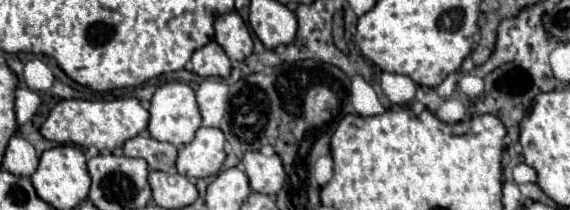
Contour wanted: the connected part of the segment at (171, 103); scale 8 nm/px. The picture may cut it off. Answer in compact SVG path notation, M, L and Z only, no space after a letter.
M173 81L173 83L165 83L163 87L159 87L151 99L151 107L149 107L151 119L149 119L149 127L147 131L151 133L153 139L157 141L167 141L171 145L185 145L189 141L193 141L197 129L201 127L201 113L195 101L195 93L189 85Z

